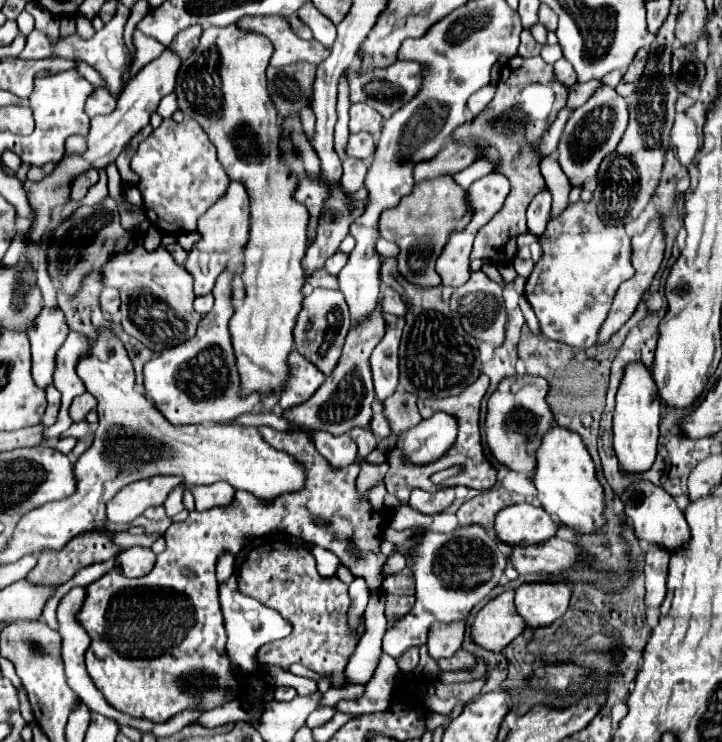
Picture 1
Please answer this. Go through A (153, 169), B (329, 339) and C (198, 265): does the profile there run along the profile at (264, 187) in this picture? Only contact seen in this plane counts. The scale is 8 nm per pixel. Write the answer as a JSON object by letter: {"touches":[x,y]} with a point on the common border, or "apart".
{"A":{"touches":[212,144]},"B":{"touches":[295,322]},"C":{"touches":[249,207]}}

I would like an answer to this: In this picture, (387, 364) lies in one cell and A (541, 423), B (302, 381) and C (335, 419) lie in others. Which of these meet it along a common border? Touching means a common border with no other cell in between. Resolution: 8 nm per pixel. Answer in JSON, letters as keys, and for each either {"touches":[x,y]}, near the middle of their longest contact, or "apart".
{"A":"apart","B":"apart","C":{"touches":[371,354]}}

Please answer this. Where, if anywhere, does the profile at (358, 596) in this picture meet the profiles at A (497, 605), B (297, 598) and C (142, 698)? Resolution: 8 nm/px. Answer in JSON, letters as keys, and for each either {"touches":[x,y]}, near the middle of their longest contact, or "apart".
{"A":"apart","B":{"touches":[347,612]},"C":{"touches":[364,582]}}

